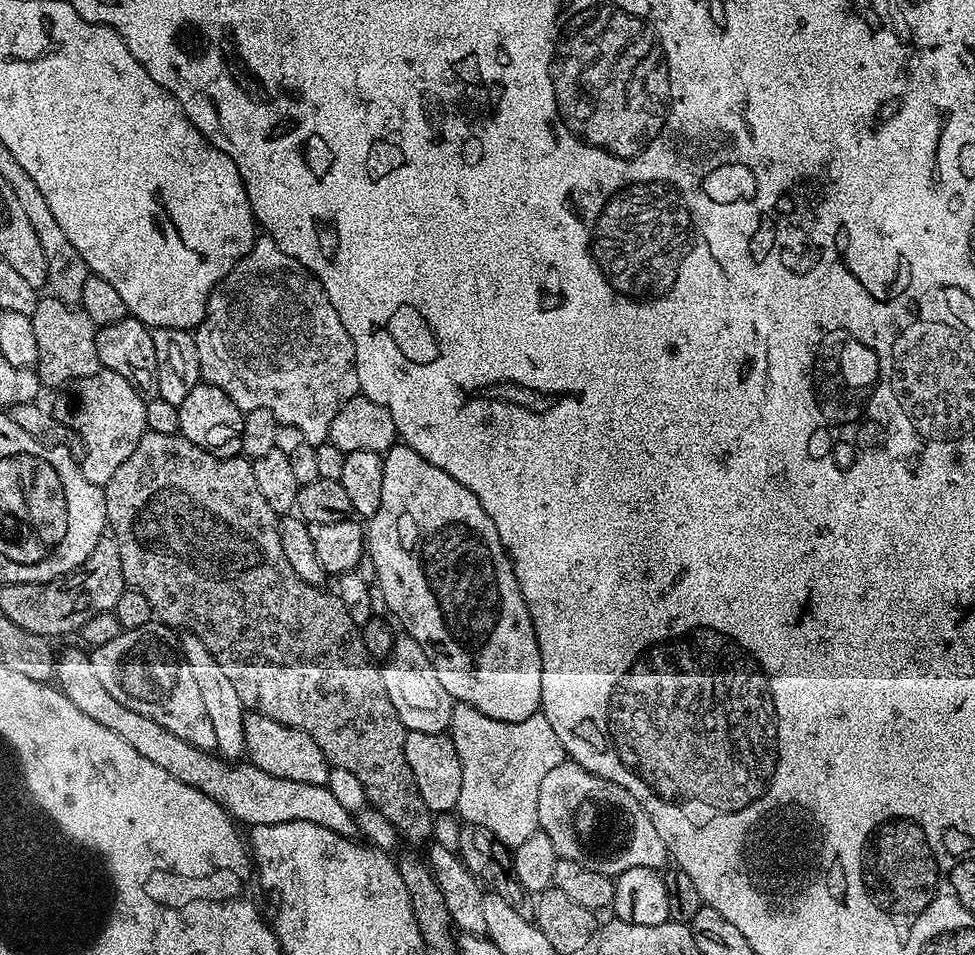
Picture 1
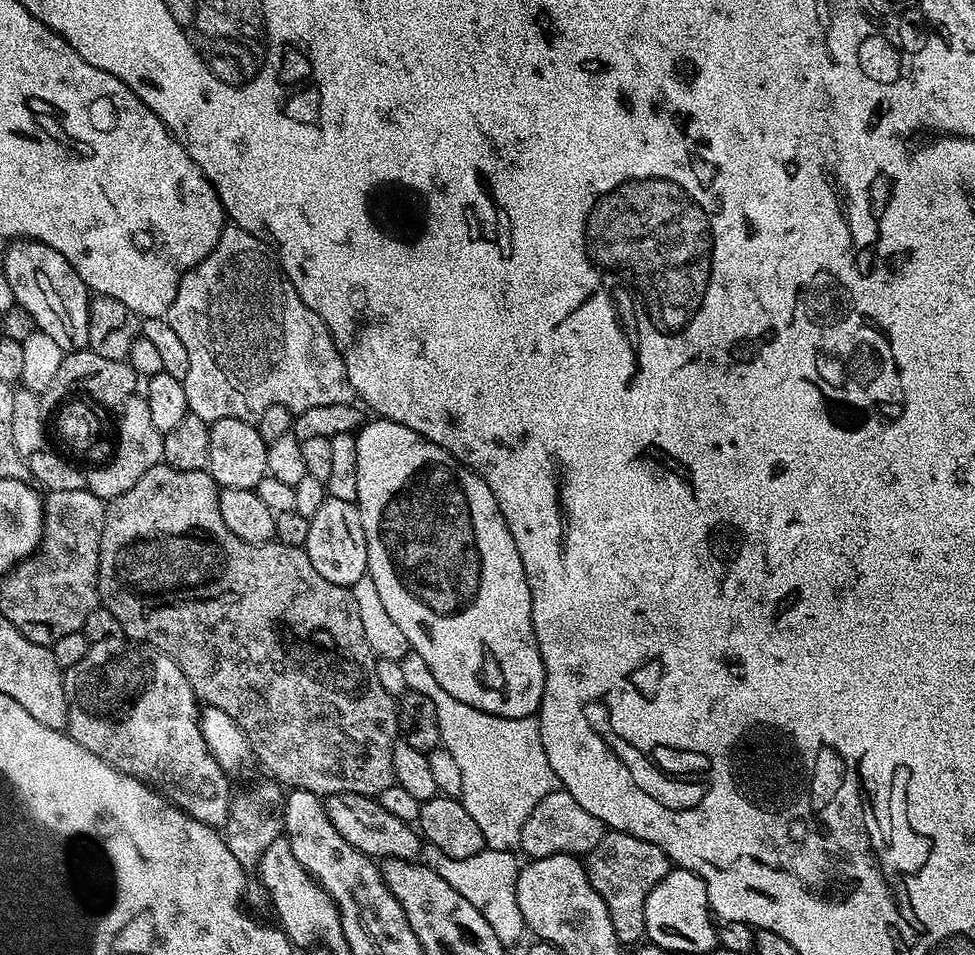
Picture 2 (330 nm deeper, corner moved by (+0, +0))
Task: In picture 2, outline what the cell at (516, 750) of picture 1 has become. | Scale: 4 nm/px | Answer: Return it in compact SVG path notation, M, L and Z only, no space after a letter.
M408 651L400 665L409 689L426 694L426 698L434 702L434 710L438 710L441 745L454 754L462 769L462 790L458 799L466 806L470 818L478 822L485 848L516 852L520 847L522 826L526 825L536 805L558 788L550 758L546 758L542 746L539 719L536 716L502 718L458 702L458 698L438 686L434 674L430 674L430 666L426 666L422 654L417 652Z

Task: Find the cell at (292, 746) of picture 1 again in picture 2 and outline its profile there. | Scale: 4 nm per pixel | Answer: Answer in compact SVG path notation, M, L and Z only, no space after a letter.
M347 792L327 797L326 807L334 830L338 830L338 834L342 834L342 838L346 838L346 842L362 854L393 860L416 860L421 855L422 837L419 831L413 825L402 822L402 818L394 818L394 814L390 814L377 797Z

